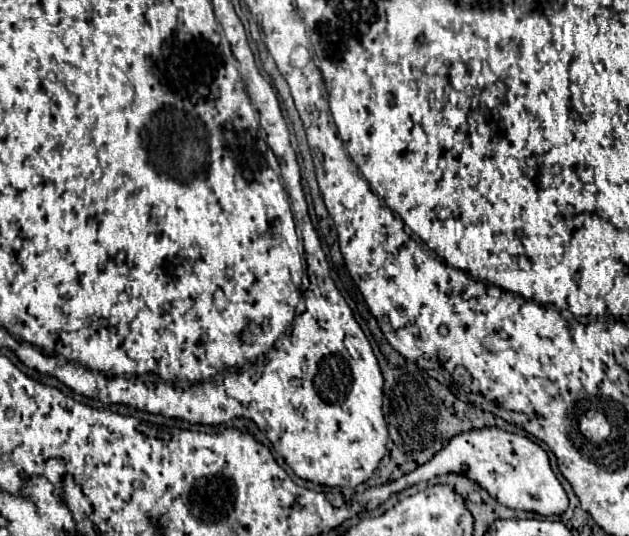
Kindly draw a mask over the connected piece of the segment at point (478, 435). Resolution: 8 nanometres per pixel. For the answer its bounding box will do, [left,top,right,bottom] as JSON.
[392,427,568,517]

